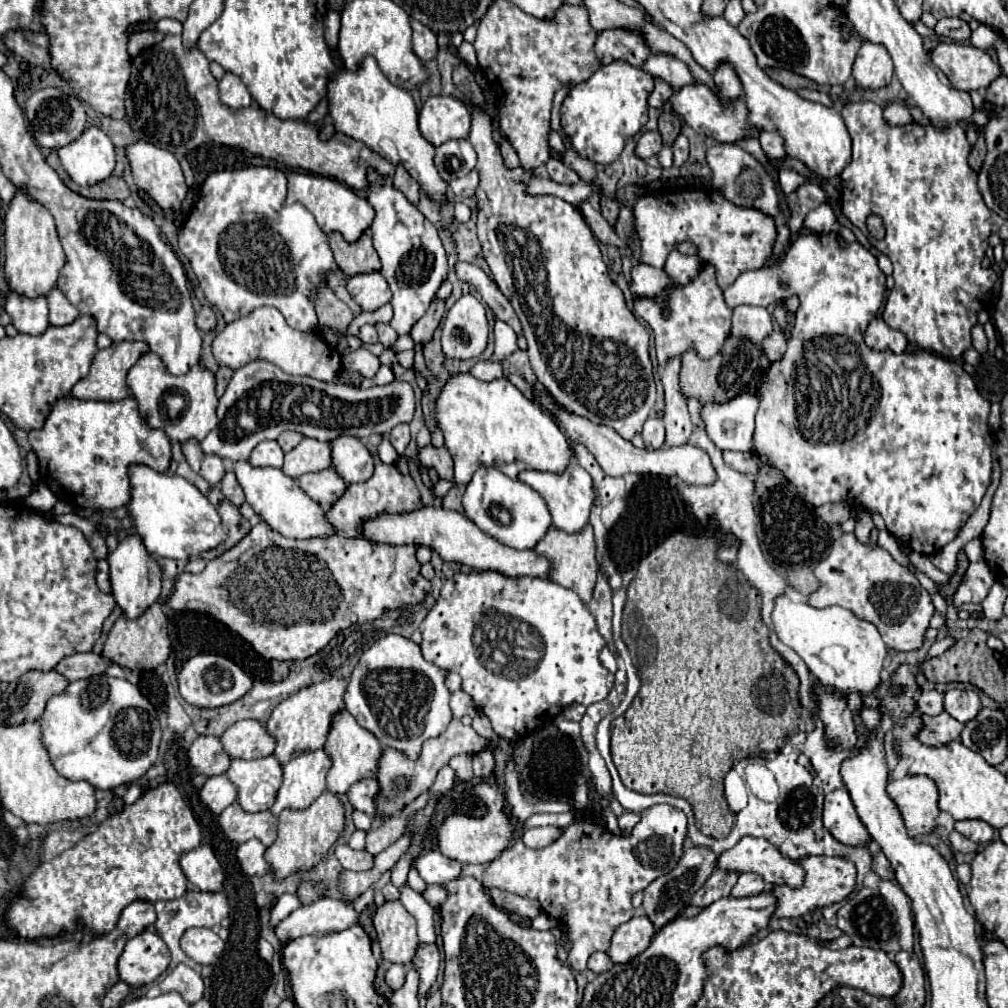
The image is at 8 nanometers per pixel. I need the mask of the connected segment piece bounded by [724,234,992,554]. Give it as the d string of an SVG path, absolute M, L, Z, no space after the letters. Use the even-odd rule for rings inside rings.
M800 234L794 244L788 248L786 256L782 262L770 266L770 268L760 268L760 270L750 270L740 274L740 278L724 290L726 304L730 308L740 306L740 304L754 304L754 306L770 306L778 304L780 300L790 298L792 294L800 296L800 308L796 312L796 322L794 322L790 340L788 340L787 350L784 356L776 362L772 362L762 378L760 386L760 408L756 412L756 428L754 428L754 454L756 456L766 456L798 490L798 494L810 502L812 506L824 506L830 502L848 502L850 506L860 506L868 512L878 512L884 522L888 532L902 542L906 548L914 552L936 552L948 542L952 542L958 534L958 530L964 526L968 516L980 506L988 484L990 476L988 470L992 472L992 432L986 432L986 414L990 412L990 402L980 396L976 390L974 380L964 372L960 364L956 364L950 358L938 356L928 350L918 350L918 352L904 352L902 356L896 356L889 350L870 350L864 342L864 328L868 322L878 314L884 294L886 294L886 276L878 268L878 260L874 254L870 254L860 242L846 242L838 234ZM828 336L844 336L848 340L828 340Z

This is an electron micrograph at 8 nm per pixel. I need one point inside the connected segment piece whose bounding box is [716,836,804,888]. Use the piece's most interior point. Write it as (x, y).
(751, 854)

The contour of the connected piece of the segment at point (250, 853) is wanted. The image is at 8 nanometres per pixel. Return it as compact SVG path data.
M248 840L236 846L236 860L244 874L248 876L264 876L270 872L270 864L264 860L266 846L262 842Z

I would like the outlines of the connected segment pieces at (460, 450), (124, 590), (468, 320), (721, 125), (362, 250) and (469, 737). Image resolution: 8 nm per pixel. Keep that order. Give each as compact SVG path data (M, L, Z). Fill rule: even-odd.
M472 374L452 376L436 400L436 422L454 458L454 478L438 480L436 496L444 496L452 486L468 484L478 466L494 466L516 480L522 470L562 474L574 458L570 440L558 424L506 378L482 382Z
M130 536L118 544L118 548L108 556L110 564L110 584L112 584L112 596L116 604L122 608L122 614L128 620L134 620L142 616L158 598L162 590L162 576L160 566L156 560L146 552L142 546L142 540L138 536Z
M464 294L448 310L442 326L442 350L448 358L474 358L482 354L488 338L486 306L472 294Z
M688 84L676 90L670 100L664 104L670 112L682 116L682 120L692 126L698 134L710 136L718 142L736 142L738 138L748 138L748 108L742 98L736 102L728 100L728 104L722 104L718 94L714 94L708 86L704 84Z
M334 232L328 236L330 248L334 252L336 264L340 270L348 276L366 274L366 272L378 272L380 270L380 258L372 246L372 238L362 234L356 244L348 244L342 234Z
M452 720L444 734L440 734L438 738L428 738L424 742L422 754L414 760L406 758L406 754L402 754L400 750L390 750L390 748L382 750L382 758L380 758L378 770L376 770L376 780L380 784L380 792L378 792L378 798L374 798L374 802L378 806L378 816L392 816L392 814L400 812L404 806L408 806L412 800L416 800L418 796L427 792L434 783L440 768L448 765L453 756L477 754L486 746L490 746L490 742L486 738L482 738L480 734L476 734L476 730L472 726L464 726L460 720Z

